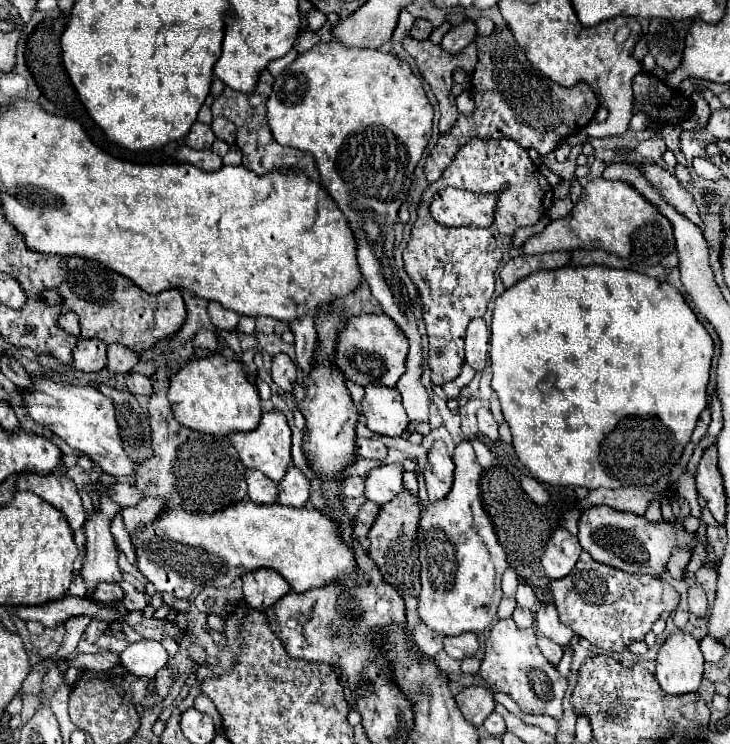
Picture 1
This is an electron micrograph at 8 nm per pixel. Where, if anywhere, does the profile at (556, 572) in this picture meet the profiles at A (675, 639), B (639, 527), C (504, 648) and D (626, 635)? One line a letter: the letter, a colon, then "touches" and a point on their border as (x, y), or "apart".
A: apart
B: touches (579, 543)
C: apart
D: touches (570, 571)

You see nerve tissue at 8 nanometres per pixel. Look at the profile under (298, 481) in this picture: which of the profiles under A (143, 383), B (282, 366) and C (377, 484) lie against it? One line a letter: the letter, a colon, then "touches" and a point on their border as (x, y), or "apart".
A: apart
B: apart
C: apart

